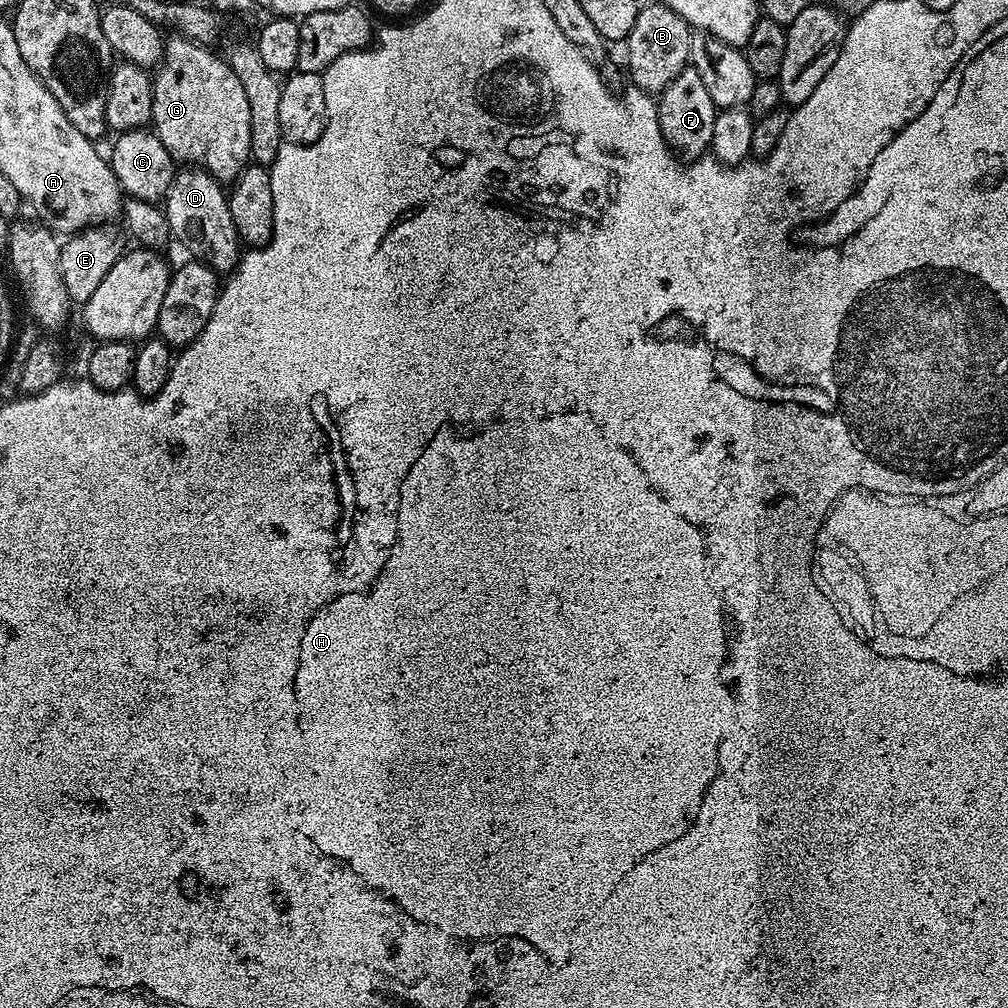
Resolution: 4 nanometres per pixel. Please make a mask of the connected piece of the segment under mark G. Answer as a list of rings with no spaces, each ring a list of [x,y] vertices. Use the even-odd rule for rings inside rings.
[[[181,34],[164,41],[164,58],[152,76],[152,122],[156,137],[166,146],[173,161],[199,166],[221,182],[231,182],[250,163],[250,102],[238,82],[238,74],[223,55],[215,56],[211,47],[196,43]]]

